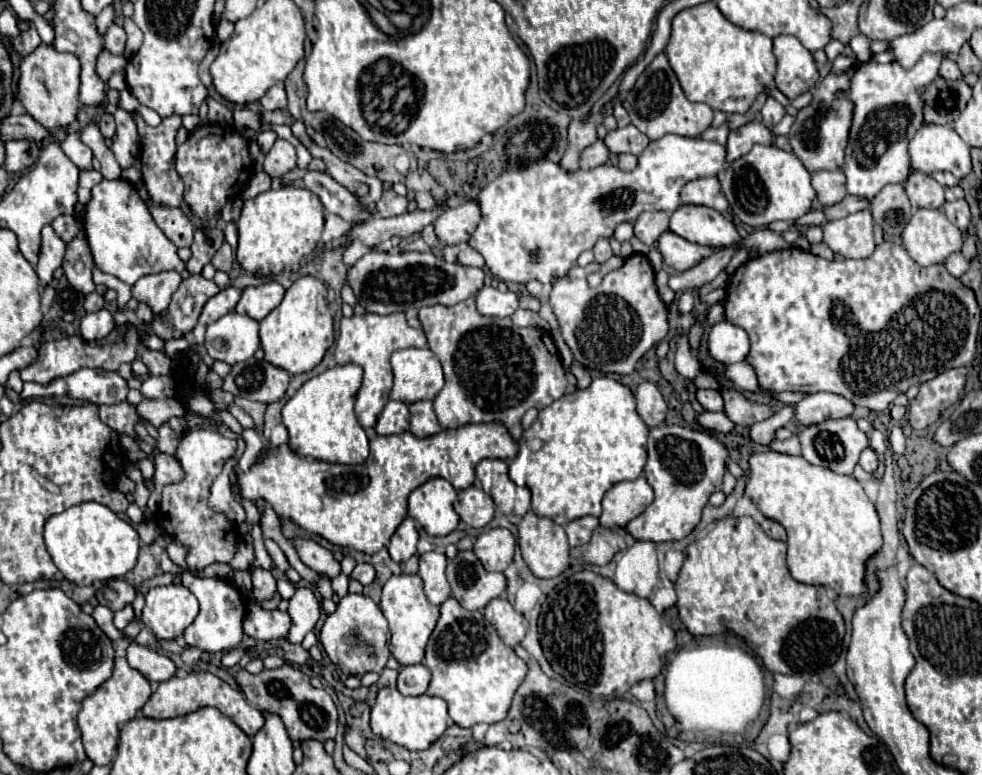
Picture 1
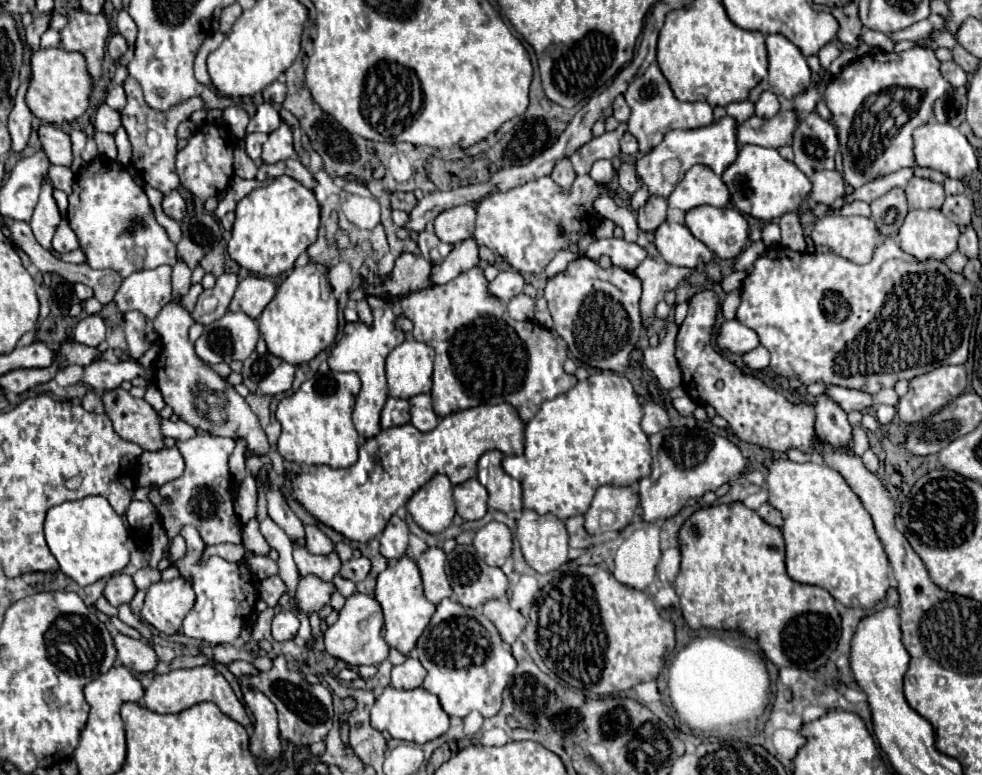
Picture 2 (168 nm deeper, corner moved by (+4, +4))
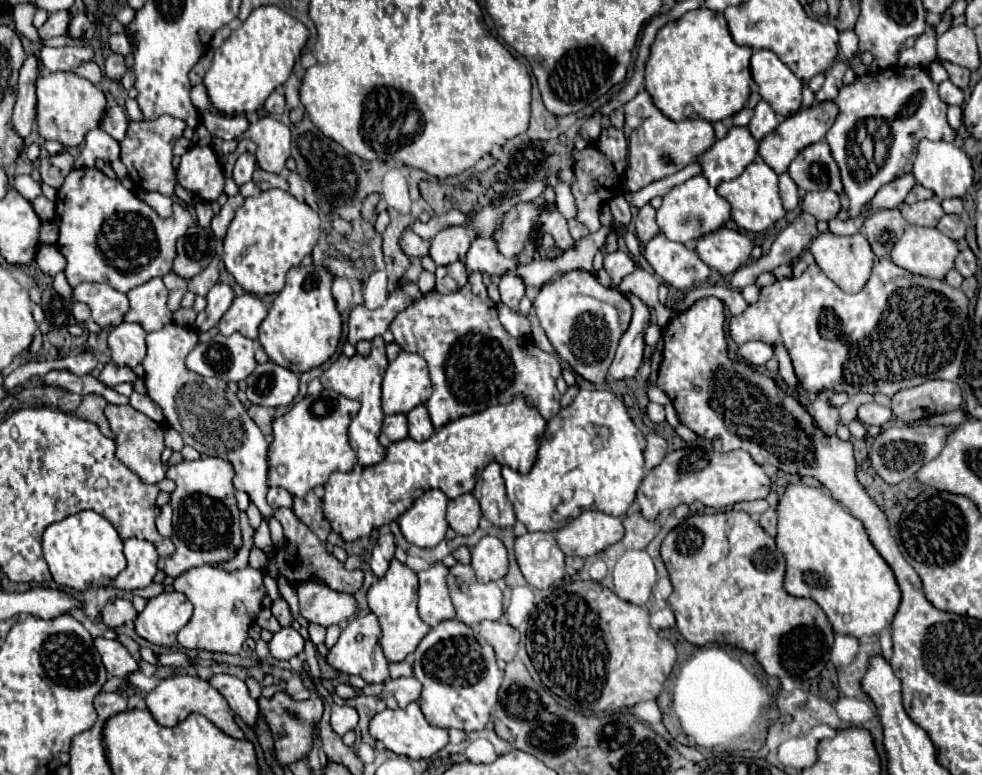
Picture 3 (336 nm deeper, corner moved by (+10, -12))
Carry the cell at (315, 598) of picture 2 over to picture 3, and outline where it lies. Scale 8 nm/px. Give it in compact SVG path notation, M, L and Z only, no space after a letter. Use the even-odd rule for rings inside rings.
M302 582L296 592L300 602L300 614L308 622L316 622L320 626L346 622L358 610L352 594L336 592L318 582Z

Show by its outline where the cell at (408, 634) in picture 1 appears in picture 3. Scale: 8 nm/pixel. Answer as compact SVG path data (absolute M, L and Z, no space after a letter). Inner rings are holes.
M390 560L386 576L378 578L368 590L368 606L378 616L382 626L382 650L390 662L402 662L410 652L416 650L420 640L430 632L430 626L418 616L418 576L400 560Z

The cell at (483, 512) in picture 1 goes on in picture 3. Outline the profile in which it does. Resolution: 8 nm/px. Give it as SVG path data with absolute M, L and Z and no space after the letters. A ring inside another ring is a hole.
M462 494L448 502L448 524L456 534L472 534L478 528L480 504L472 494Z

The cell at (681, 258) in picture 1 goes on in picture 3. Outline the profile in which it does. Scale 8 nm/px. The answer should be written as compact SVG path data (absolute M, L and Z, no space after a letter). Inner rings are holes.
M662 232L644 246L644 258L666 284L680 292L690 290L710 276L710 268L694 250L668 240Z

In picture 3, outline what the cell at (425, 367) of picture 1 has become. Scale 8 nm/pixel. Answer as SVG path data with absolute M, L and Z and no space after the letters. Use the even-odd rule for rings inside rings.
M402 350L398 358L388 364L384 374L382 410L384 414L408 414L412 408L424 404L430 392L432 384L426 360Z

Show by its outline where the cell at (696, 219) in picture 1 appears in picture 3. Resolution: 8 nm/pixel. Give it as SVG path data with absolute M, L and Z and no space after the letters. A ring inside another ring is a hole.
M720 228L718 232L700 238L696 242L696 252L710 268L720 274L732 274L750 260L752 242L736 230Z

